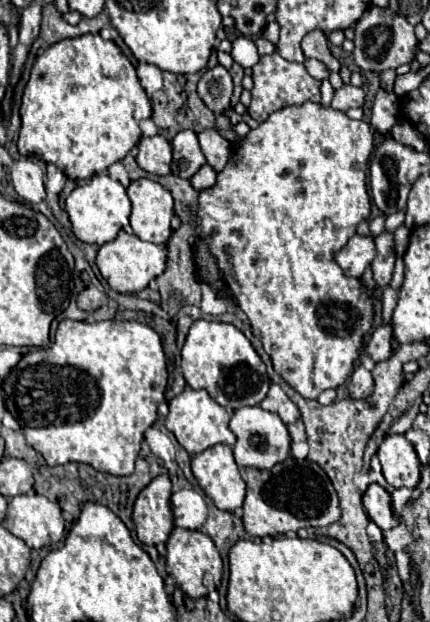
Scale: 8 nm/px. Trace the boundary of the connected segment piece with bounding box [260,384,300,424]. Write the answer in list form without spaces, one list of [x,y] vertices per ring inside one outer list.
[[[270,384],[270,390],[266,398],[260,402],[260,408],[276,412],[284,424],[292,424],[300,418],[300,410],[296,404],[286,396],[286,392],[280,388],[280,384]]]

